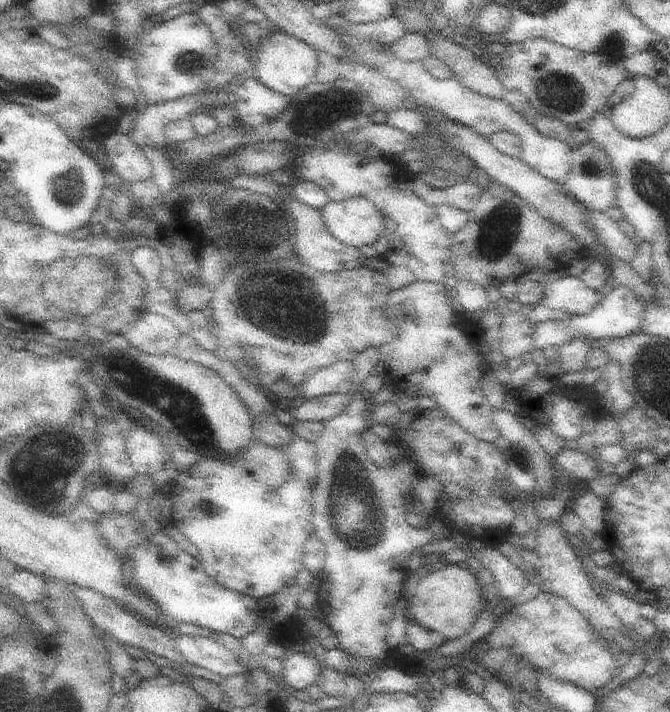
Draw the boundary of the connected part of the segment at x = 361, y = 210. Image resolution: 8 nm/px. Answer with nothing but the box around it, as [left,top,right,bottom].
[321,197,386,247]

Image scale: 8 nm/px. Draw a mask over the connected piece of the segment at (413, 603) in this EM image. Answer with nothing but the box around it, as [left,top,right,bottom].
[407,561,490,640]

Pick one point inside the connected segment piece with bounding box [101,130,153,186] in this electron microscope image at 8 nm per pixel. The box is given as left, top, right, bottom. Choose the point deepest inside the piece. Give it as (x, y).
(128, 160)

